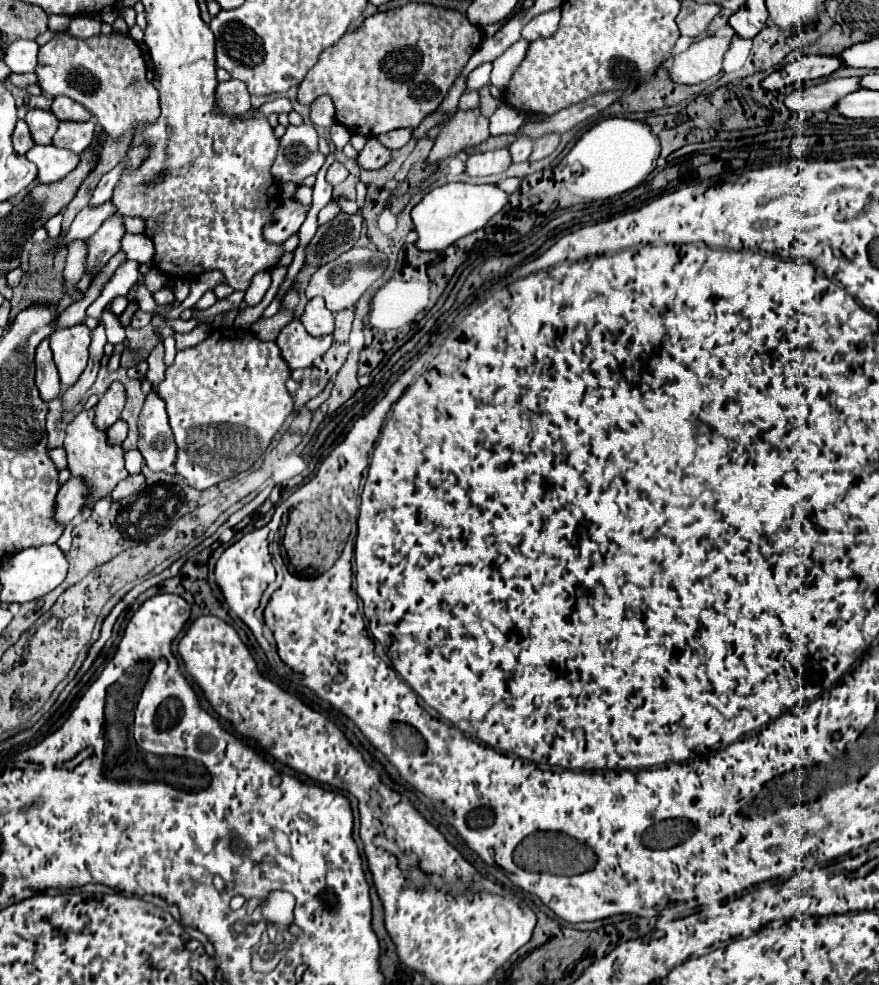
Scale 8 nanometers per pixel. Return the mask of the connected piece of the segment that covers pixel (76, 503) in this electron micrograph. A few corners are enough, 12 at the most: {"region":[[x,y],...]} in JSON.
{"region":[[66,481],[56,495],[54,517],[68,525],[80,513],[88,489]]}

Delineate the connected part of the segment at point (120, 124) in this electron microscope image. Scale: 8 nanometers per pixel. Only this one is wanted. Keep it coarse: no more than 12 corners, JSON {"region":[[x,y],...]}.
{"region":[[122,33],[40,47],[44,95],[66,95],[112,139],[160,115]]}

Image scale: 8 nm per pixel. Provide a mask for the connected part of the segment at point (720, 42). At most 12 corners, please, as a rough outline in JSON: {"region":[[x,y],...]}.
{"region":[[704,37],[674,57],[670,77],[696,85],[722,71],[726,37]]}

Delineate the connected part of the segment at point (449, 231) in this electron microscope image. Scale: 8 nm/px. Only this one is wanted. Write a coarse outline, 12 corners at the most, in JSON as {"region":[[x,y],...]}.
{"region":[[448,183],[412,209],[416,245],[442,251],[508,203],[498,185]]}

